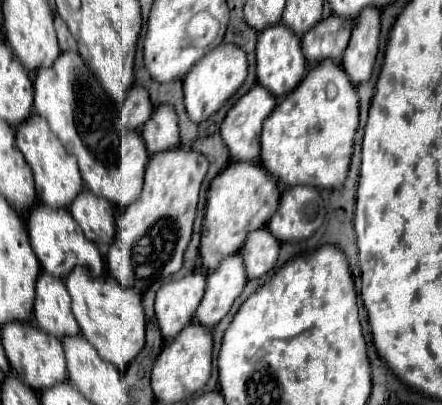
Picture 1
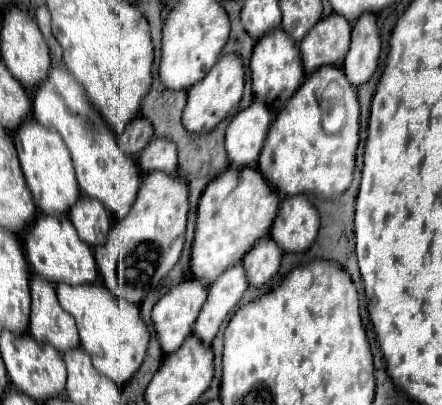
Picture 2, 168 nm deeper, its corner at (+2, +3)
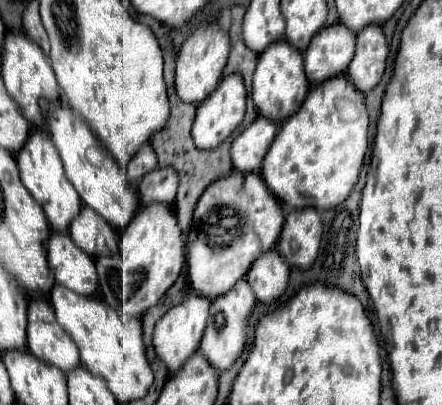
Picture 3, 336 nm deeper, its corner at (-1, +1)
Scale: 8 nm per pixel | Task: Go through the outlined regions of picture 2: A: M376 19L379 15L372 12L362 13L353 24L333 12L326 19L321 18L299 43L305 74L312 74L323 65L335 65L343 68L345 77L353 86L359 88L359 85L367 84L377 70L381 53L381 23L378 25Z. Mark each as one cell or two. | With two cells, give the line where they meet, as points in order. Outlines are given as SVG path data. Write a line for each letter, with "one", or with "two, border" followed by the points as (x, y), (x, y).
A: two, border (352, 24), (350, 42), (341, 65)

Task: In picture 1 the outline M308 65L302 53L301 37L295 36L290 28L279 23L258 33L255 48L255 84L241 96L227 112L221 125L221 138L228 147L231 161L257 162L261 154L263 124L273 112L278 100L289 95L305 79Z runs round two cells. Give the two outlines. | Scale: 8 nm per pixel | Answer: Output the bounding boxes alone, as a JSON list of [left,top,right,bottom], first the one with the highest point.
[[254,23,308,99],[221,84,278,162]]

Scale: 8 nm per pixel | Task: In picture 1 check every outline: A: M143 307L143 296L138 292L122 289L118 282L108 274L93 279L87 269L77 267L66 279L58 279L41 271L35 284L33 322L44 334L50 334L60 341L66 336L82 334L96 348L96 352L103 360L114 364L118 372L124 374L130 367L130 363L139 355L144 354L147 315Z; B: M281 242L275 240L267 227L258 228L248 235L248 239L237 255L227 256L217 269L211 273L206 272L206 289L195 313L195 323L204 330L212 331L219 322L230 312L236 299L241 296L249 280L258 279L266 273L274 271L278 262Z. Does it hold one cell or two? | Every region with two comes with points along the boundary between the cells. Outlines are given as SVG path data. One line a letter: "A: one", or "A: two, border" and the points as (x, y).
A: two, border (65, 279), (64, 285), (70, 298), (70, 311), (78, 324), (80, 333)
B: two, border (239, 252), (246, 276), (249, 279)

